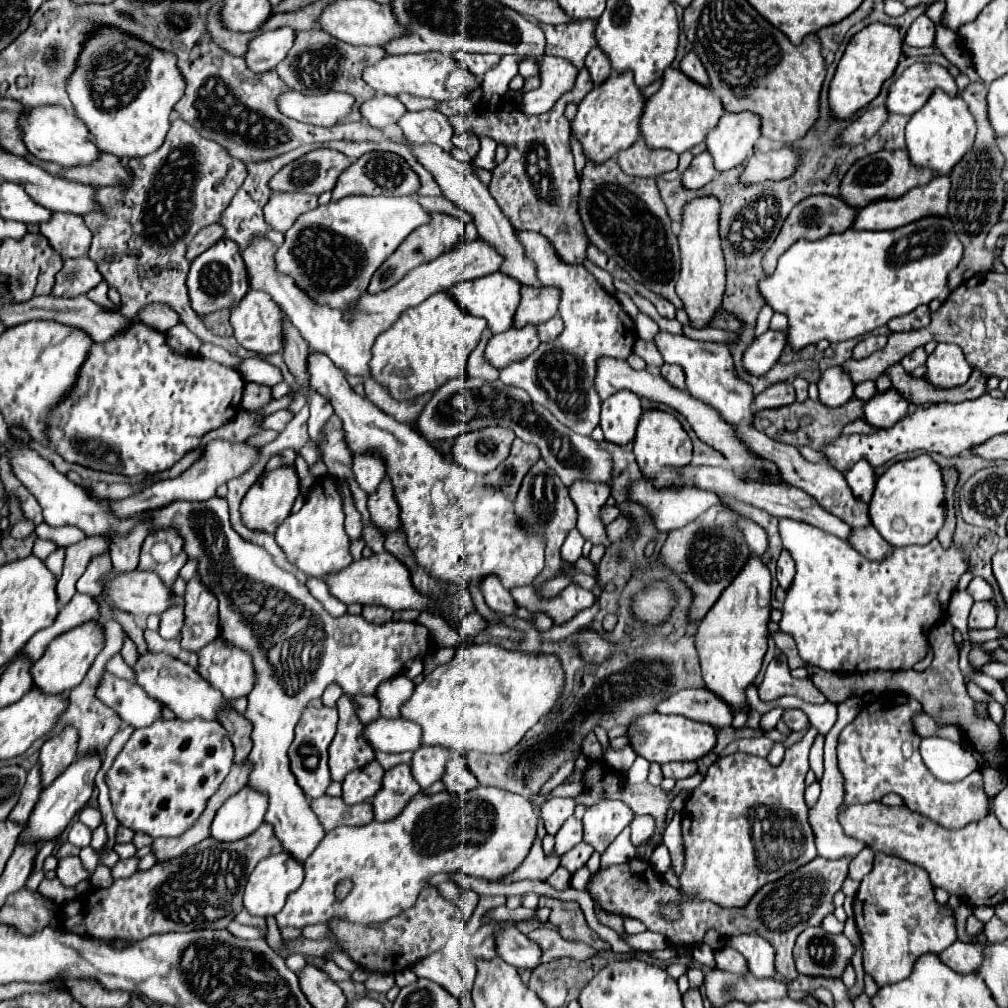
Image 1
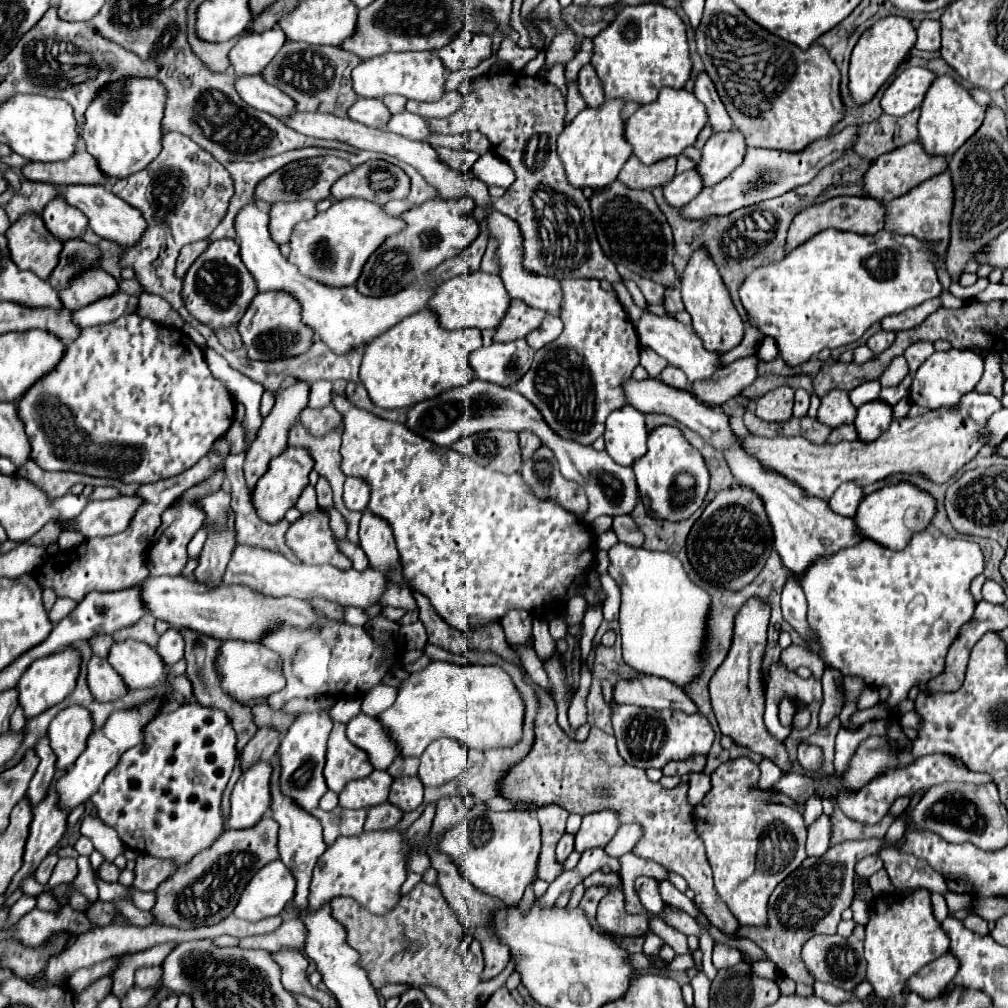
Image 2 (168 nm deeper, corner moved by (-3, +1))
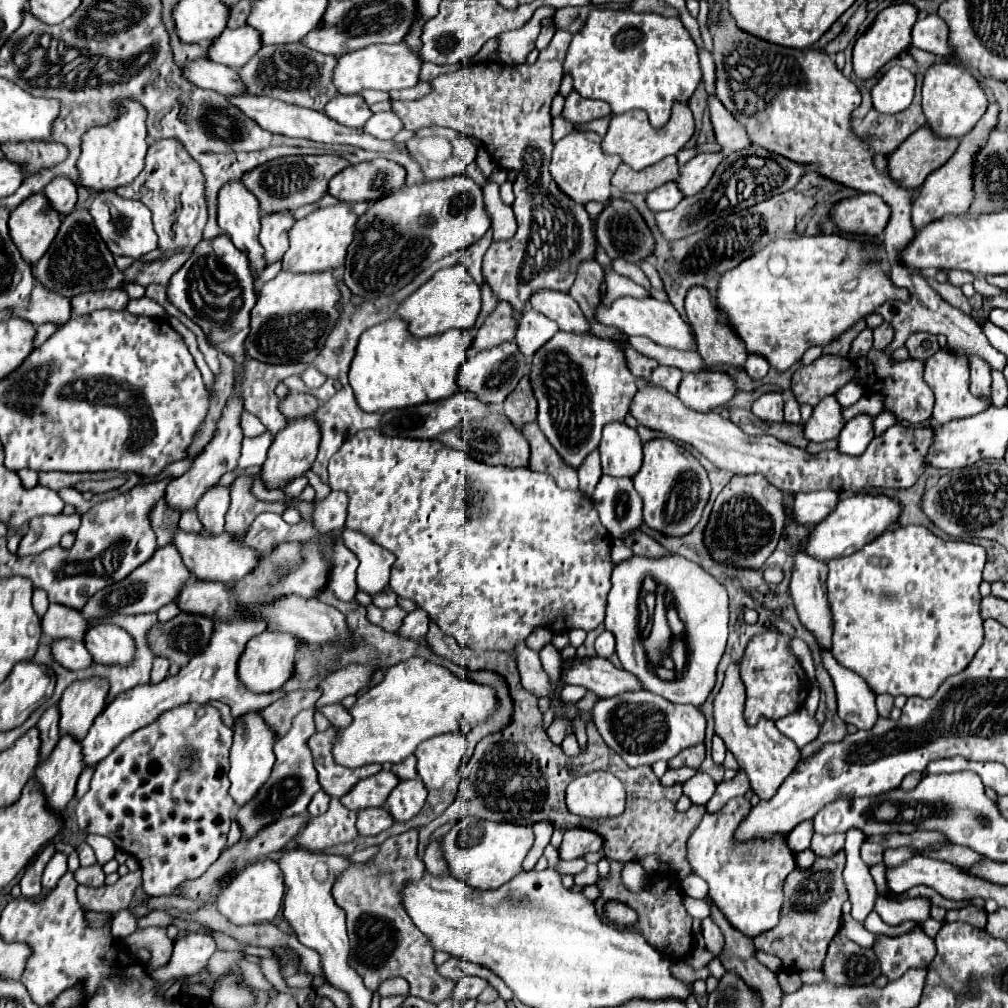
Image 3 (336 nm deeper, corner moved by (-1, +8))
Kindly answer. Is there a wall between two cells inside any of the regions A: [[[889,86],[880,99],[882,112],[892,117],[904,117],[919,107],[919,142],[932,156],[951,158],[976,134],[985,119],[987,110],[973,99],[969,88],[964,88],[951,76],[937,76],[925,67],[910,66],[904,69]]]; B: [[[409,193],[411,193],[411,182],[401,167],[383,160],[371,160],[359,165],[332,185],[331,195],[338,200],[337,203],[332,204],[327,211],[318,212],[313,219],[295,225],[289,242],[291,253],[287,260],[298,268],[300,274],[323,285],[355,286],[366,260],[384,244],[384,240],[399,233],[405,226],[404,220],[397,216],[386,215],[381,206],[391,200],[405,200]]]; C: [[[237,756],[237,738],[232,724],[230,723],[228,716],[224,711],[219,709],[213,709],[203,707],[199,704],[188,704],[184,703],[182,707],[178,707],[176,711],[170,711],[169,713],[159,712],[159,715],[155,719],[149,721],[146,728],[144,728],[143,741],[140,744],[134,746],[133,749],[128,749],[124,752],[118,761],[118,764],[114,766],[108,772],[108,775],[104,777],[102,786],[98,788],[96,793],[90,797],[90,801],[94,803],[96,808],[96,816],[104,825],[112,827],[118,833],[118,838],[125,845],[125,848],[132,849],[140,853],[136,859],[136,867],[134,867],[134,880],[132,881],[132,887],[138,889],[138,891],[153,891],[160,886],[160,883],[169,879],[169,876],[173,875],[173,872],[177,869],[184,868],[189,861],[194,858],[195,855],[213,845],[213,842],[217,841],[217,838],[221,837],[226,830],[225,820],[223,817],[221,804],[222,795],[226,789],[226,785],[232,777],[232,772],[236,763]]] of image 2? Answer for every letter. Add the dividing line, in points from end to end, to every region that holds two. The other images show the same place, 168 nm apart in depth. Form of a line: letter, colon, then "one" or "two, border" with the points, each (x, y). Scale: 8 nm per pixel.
A: two, border (936, 75), (929, 84), (921, 100), (920, 107)
B: two, border (338, 201), (349, 197), (359, 197), (366, 198), (371, 202), (378, 202), (381, 205)
C: two, border (140, 854), (144, 853), (160, 859), (169, 859), (175, 869)

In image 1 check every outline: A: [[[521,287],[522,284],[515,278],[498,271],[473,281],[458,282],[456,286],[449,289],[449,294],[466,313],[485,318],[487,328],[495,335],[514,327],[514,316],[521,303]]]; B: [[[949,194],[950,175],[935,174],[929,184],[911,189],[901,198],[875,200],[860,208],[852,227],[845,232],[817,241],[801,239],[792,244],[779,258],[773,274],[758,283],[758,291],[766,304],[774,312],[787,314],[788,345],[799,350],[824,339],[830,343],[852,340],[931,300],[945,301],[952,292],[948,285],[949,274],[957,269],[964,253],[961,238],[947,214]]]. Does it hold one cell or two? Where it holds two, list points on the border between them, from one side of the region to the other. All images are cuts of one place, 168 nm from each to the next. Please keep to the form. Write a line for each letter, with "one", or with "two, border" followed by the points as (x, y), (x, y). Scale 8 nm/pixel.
A: one
B: two, border (946, 214), (923, 215), (893, 229), (860, 230), (852, 228)

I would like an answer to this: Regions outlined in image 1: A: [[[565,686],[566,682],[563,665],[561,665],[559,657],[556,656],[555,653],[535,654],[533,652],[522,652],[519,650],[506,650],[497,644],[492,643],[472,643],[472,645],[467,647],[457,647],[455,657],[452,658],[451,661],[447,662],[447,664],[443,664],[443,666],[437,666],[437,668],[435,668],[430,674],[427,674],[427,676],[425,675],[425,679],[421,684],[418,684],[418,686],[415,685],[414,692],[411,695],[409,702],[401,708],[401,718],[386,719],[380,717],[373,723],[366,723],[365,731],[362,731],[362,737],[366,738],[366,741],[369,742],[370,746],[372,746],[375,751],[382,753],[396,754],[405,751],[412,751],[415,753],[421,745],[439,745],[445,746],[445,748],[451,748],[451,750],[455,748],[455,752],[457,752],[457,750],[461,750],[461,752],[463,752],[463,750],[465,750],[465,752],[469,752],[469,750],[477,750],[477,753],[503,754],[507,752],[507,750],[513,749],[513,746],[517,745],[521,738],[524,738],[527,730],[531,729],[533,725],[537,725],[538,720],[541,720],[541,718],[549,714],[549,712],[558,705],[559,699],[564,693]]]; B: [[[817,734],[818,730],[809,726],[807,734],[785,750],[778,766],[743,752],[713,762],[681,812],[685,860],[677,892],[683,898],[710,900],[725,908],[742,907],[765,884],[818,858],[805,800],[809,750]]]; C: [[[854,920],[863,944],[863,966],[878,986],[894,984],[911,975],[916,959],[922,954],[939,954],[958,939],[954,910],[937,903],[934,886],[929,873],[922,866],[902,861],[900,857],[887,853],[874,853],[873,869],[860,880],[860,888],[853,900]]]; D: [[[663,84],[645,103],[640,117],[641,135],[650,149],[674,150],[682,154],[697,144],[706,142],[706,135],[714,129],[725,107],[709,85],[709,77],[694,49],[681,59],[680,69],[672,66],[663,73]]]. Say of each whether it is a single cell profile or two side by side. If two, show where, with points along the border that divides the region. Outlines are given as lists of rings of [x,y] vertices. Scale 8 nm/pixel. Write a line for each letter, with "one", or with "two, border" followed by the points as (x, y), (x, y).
A: two, border (402, 717), (414, 721), (420, 727), (422, 744)
B: one
C: one
D: two, border (680, 68), (695, 81), (708, 85)

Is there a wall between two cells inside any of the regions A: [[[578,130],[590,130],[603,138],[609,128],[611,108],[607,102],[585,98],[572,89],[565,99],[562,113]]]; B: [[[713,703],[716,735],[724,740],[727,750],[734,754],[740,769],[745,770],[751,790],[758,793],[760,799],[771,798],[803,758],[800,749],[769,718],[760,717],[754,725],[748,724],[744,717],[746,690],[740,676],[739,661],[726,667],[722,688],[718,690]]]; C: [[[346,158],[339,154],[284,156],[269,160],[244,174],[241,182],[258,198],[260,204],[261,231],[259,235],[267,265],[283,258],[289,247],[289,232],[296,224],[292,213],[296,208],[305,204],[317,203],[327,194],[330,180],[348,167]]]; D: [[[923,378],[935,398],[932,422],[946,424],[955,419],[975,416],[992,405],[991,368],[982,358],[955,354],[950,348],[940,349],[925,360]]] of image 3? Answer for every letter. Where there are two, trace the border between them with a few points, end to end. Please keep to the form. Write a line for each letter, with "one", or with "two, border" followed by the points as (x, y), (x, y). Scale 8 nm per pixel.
A: two, border (610, 115), (596, 117), (588, 122), (575, 125)
B: one
C: two, border (292, 211), (284, 208), (280, 211), (271, 211), (260, 215)
D: two, border (969, 357), (968, 388), (974, 394), (989, 398)

